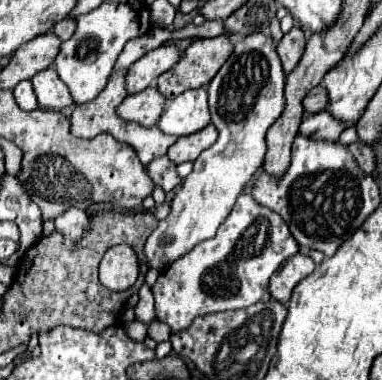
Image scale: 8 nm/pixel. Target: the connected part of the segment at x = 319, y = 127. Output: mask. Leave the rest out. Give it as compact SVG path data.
M322 110L320 114L312 114L304 118L300 126L300 134L316 138L316 140L338 140L344 128L346 124L340 124L340 120L332 118L330 112Z

